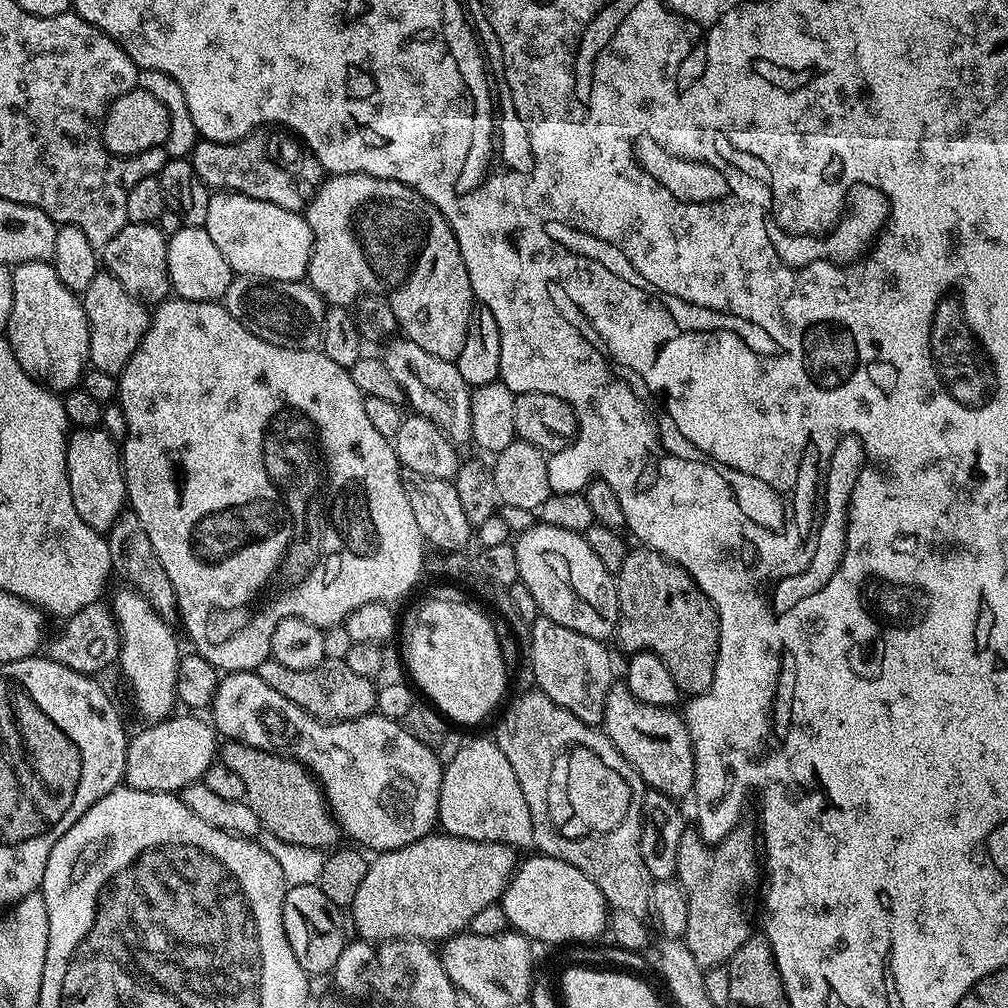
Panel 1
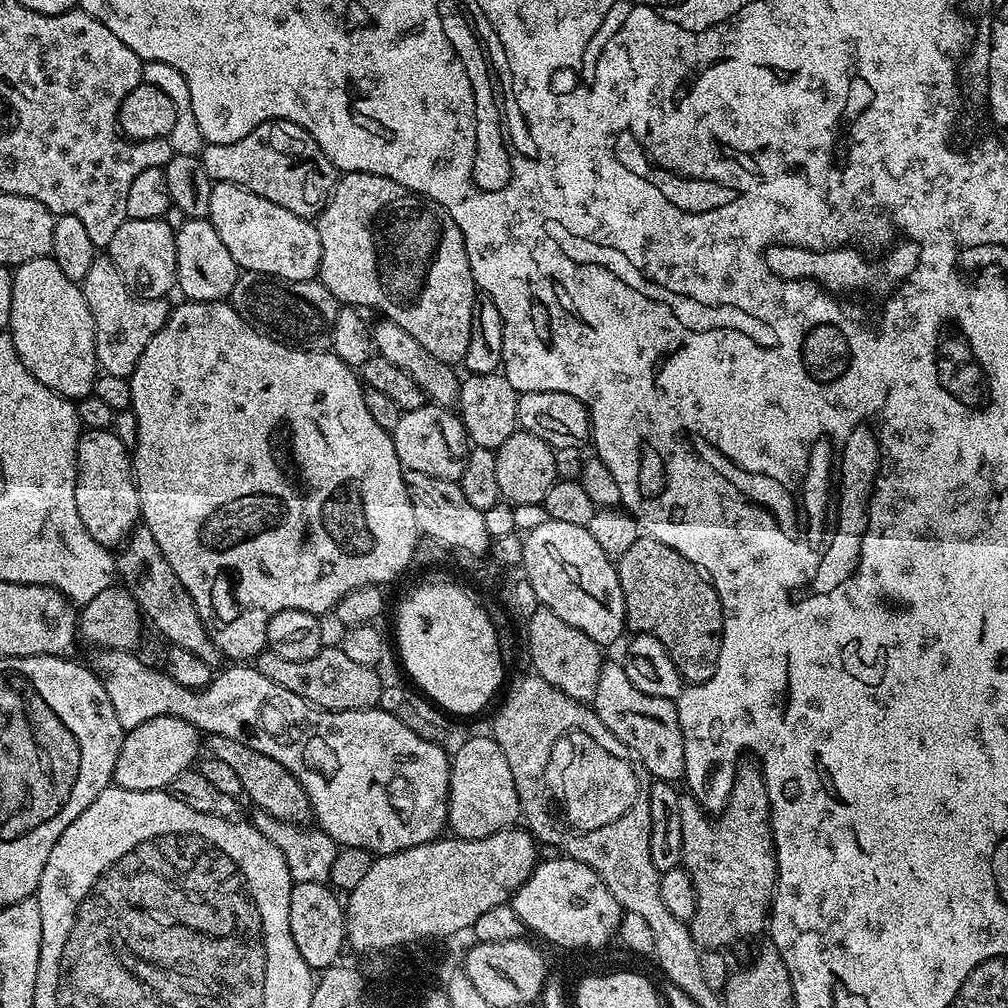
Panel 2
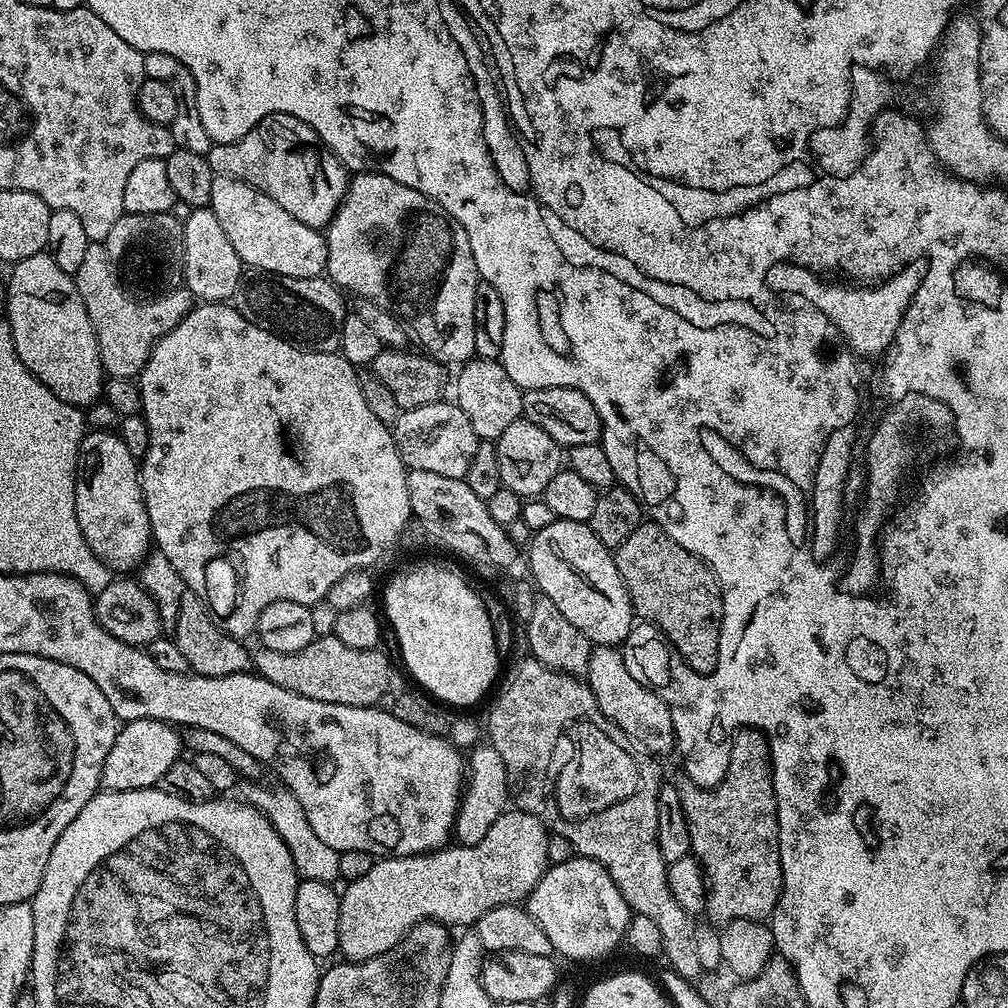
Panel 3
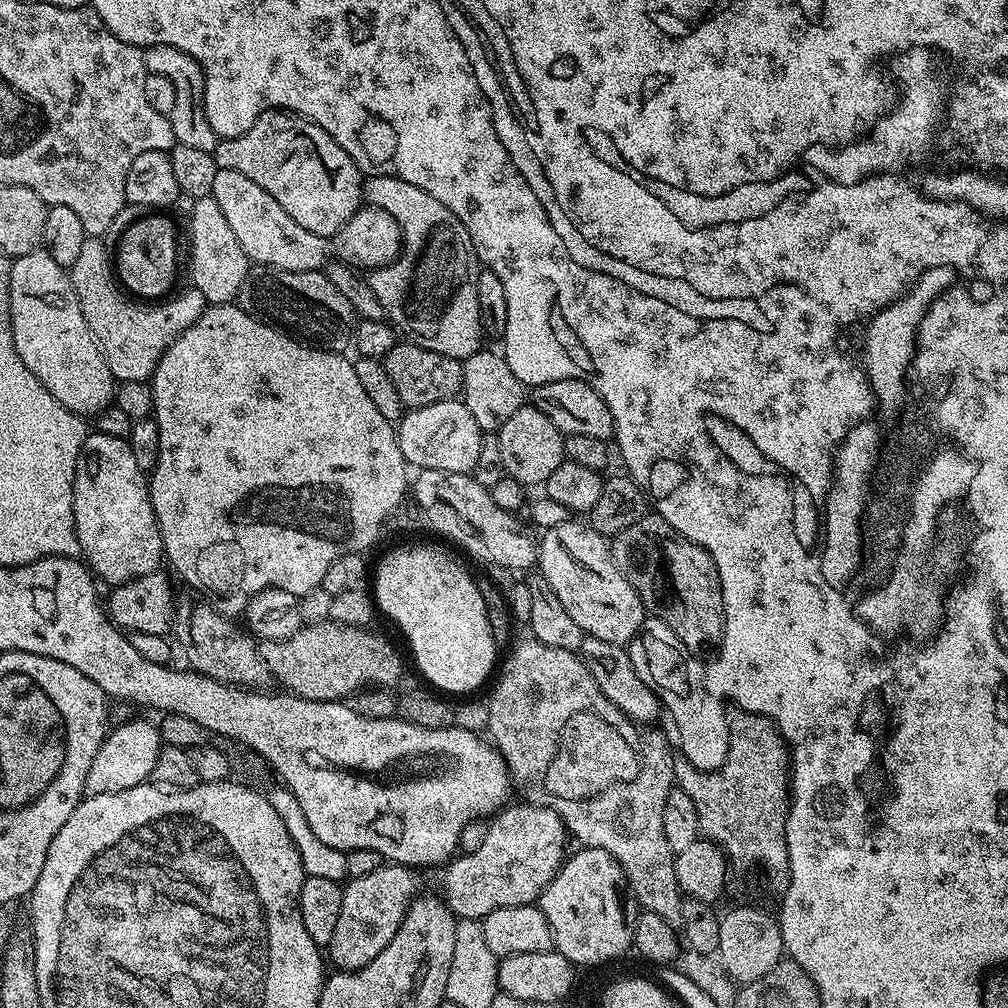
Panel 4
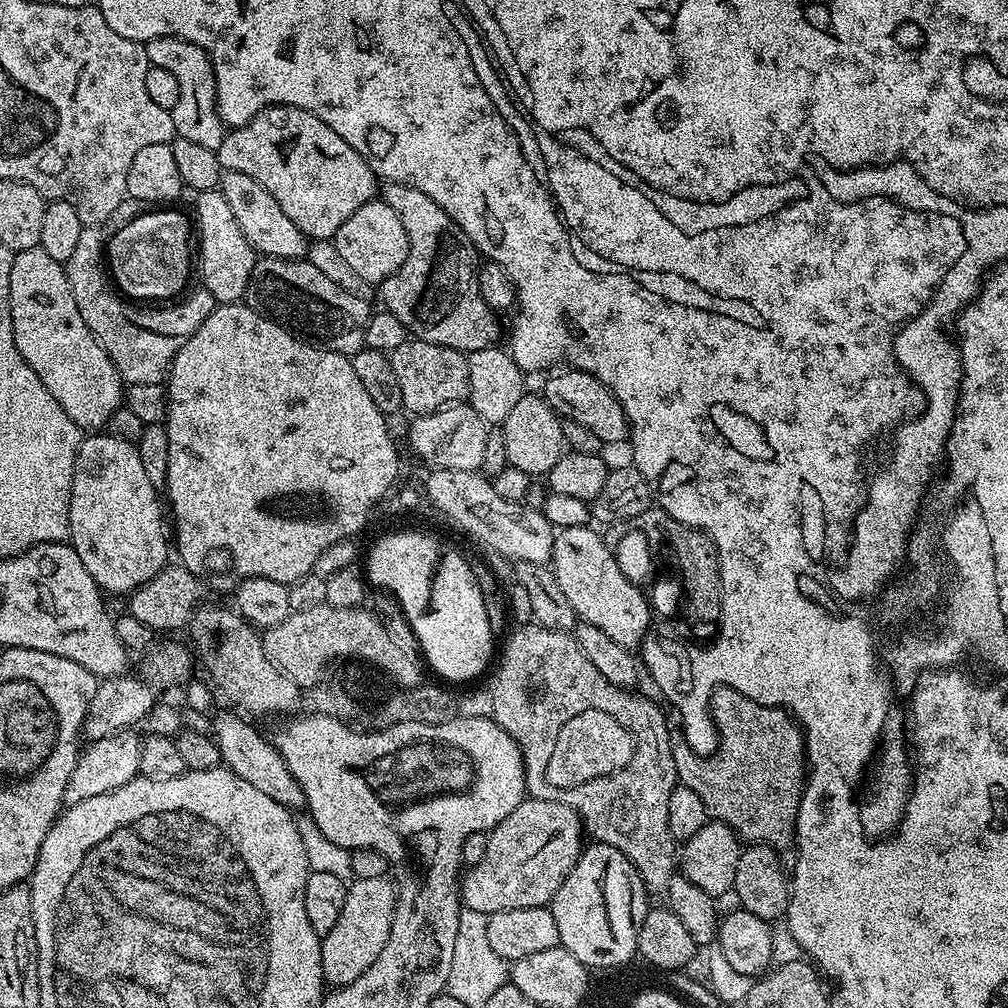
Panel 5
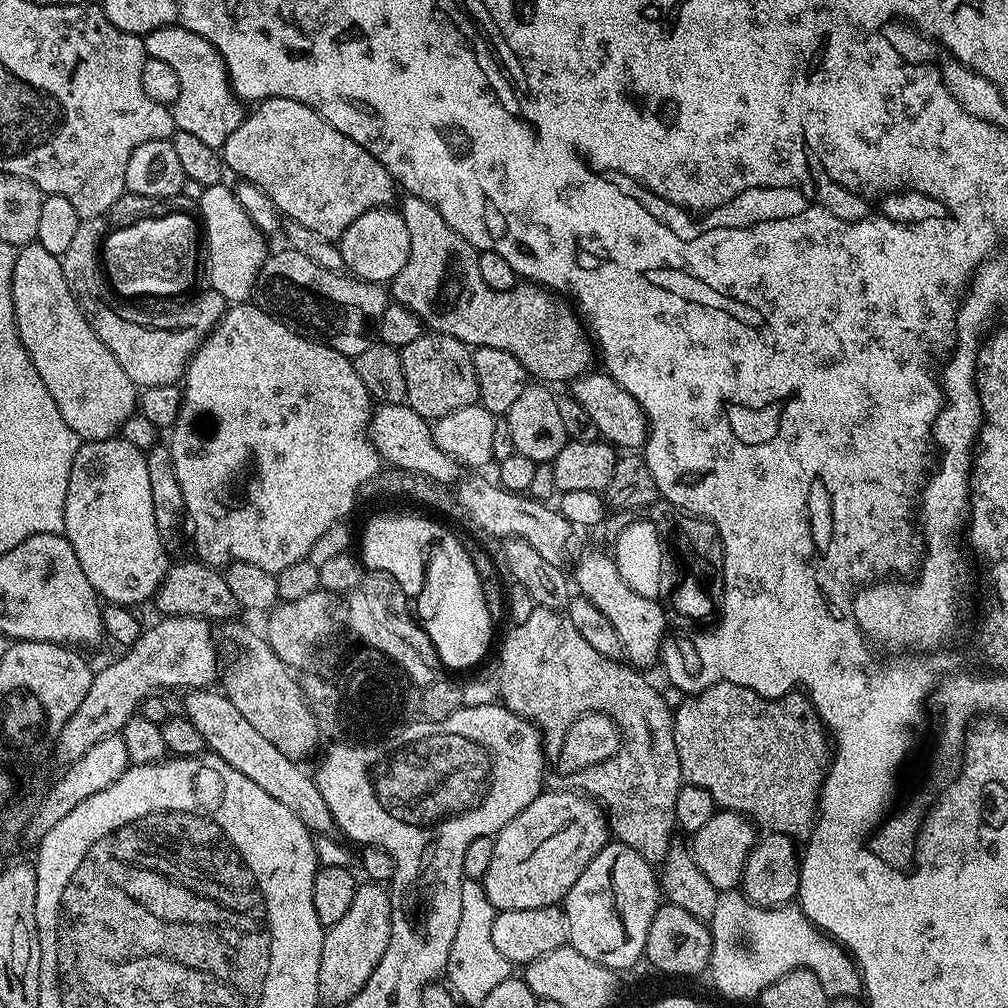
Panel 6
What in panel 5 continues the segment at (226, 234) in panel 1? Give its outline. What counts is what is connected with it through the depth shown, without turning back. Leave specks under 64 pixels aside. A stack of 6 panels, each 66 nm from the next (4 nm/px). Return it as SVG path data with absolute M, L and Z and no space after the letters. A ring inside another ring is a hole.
M224 172L218 191L226 198L226 206L230 206L230 214L234 214L253 252L261 257L273 256L283 260L298 260L307 253L308 237L298 230L298 226L294 226L294 222L290 222L290 218L286 218L282 206L278 206L278 202L274 202L274 198L270 198L270 194L266 194L266 190L254 182L254 178L241 172Z

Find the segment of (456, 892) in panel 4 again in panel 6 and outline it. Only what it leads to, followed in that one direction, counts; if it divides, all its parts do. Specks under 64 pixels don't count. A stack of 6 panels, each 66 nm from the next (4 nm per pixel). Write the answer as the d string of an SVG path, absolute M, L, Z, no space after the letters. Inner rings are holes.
M575 790L541 791L511 822L497 832L493 842L493 853L490 866L482 879L486 898L495 906L497 912L506 910L534 910L535 908L551 908L559 905L564 896L578 882L582 870L590 866L594 854L609 843L610 833L608 821L601 805L592 797Z

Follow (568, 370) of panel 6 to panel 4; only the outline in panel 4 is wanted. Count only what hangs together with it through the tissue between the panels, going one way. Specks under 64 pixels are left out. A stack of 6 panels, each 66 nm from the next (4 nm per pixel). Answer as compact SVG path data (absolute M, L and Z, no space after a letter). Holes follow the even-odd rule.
M369 175L362 184L362 196L371 207L380 208L386 214L392 215L401 228L403 247L400 255L391 264L371 269L366 279L370 290L374 290L378 302L382 302L385 317L401 333L405 332L407 339L414 344L421 344L426 350L434 350L438 354L446 354L450 358L463 362L468 356L482 348L482 333L480 330L480 315L478 314L478 290L474 267L478 257L476 245L472 243L466 226L438 198L430 198L426 190L418 186L410 186L410 182L402 182L402 178L393 176Z

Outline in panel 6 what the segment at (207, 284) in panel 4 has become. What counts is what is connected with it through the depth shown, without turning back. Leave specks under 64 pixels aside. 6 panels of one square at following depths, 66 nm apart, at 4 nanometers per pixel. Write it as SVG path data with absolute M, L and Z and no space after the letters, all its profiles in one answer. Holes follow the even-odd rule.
M221 182L204 189L198 208L202 221L202 240L208 243L208 280L211 291L222 294L229 305L243 304L252 300L252 288L260 273L264 260L270 255L270 247L265 235L257 231L249 220L249 215L242 210L235 191Z

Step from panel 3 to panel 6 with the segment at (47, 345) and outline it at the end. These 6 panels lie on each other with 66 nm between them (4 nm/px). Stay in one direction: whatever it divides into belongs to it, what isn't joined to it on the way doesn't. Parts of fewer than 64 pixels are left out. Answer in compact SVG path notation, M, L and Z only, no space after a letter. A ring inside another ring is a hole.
M35 242L23 245L17 251L14 262L12 297L20 341L34 362L34 370L38 370L38 378L42 378L46 390L50 390L50 398L54 398L58 414L62 414L66 426L70 426L70 430L74 430L74 434L84 442L113 439L126 418L137 411L138 389L130 378L126 378L126 370L118 366L118 358L106 350L106 342L102 342L98 334L94 334L90 322L86 322L62 274L60 257L50 254L50 250L42 250L42 246Z

